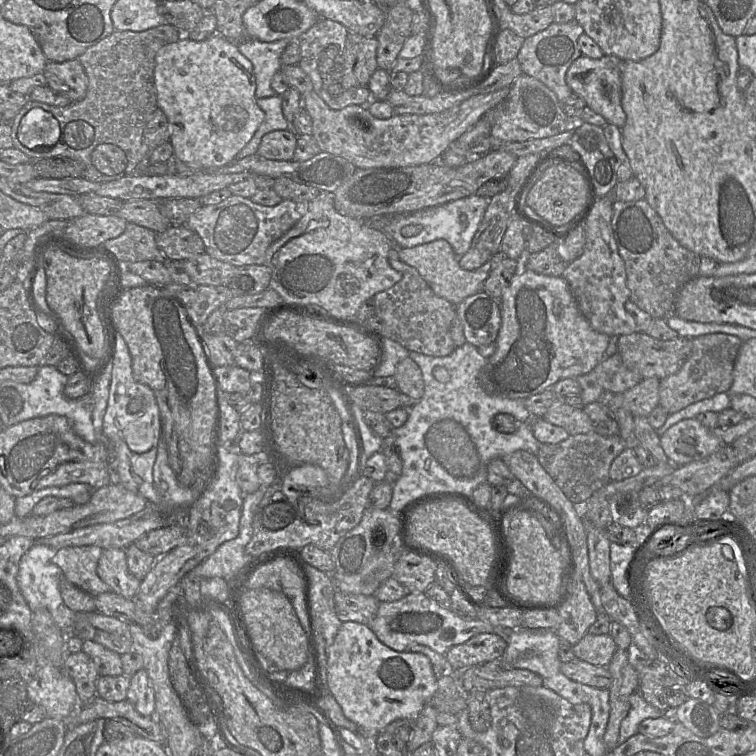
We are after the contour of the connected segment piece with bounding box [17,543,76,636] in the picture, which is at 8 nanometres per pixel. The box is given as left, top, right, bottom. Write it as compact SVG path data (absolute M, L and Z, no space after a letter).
M34 543L21 557L17 574L19 589L32 612L47 609L55 624L67 636L73 634L76 612L69 609L62 600L59 582L63 576L61 569L52 562L57 550L40 543Z

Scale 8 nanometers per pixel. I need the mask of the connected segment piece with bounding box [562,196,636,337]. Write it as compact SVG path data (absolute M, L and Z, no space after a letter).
M604 196L598 199L584 223L585 246L583 253L567 265L562 277L568 283L578 308L588 320L591 327L597 332L607 334L610 337L619 337L636 332L636 323L625 309L625 302L630 297L630 291L627 287L625 266L618 253L611 226L613 202L614 199L610 196Z

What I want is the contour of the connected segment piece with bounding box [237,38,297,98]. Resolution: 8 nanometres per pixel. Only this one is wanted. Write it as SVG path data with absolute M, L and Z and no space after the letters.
M286 38L265 43L256 39L248 39L237 44L239 52L252 63L256 98L277 95L271 88L272 76L281 69L280 57L284 49L296 40Z

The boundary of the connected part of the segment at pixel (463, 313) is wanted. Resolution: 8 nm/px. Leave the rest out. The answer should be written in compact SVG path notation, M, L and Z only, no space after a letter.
M483 289L465 298L455 311L463 326L466 342L479 347L496 341L501 327L500 303Z

